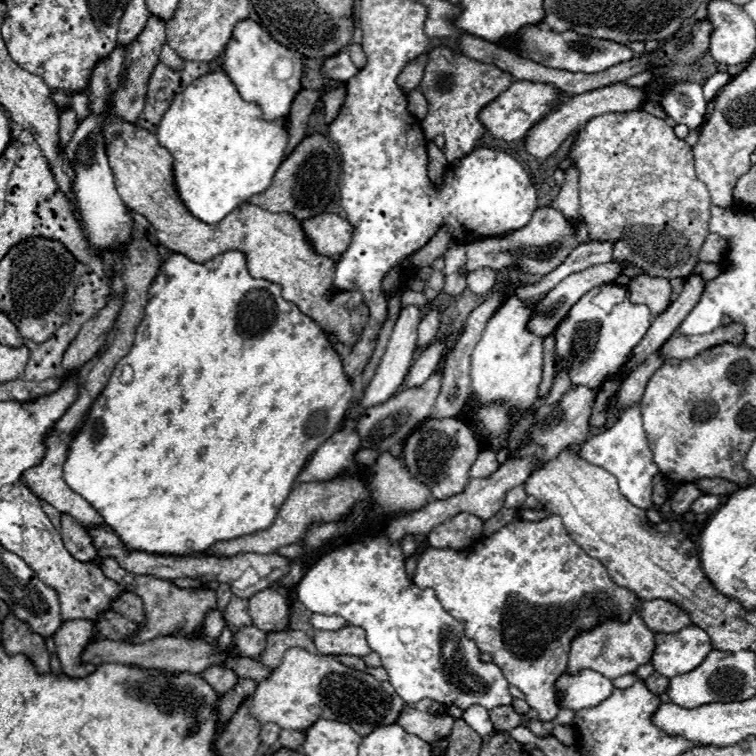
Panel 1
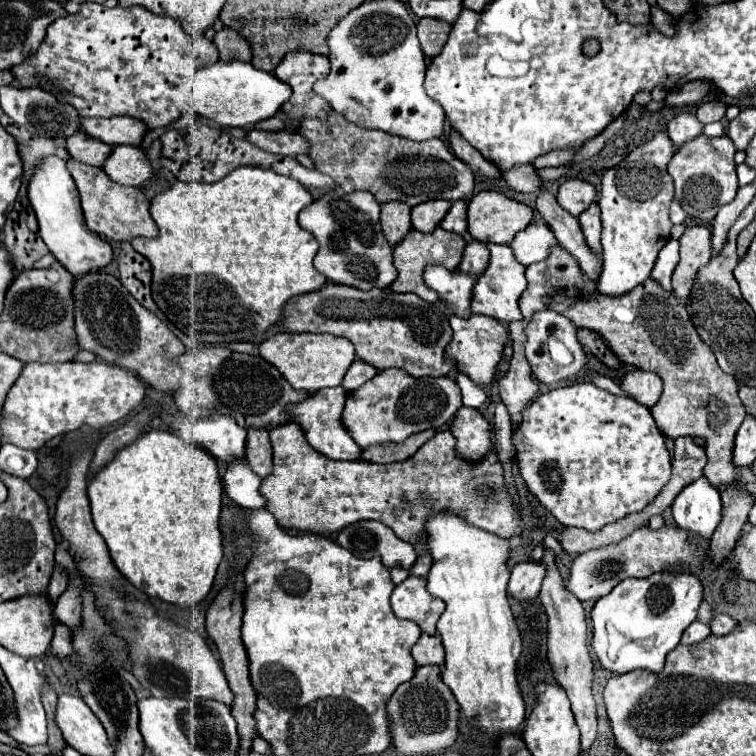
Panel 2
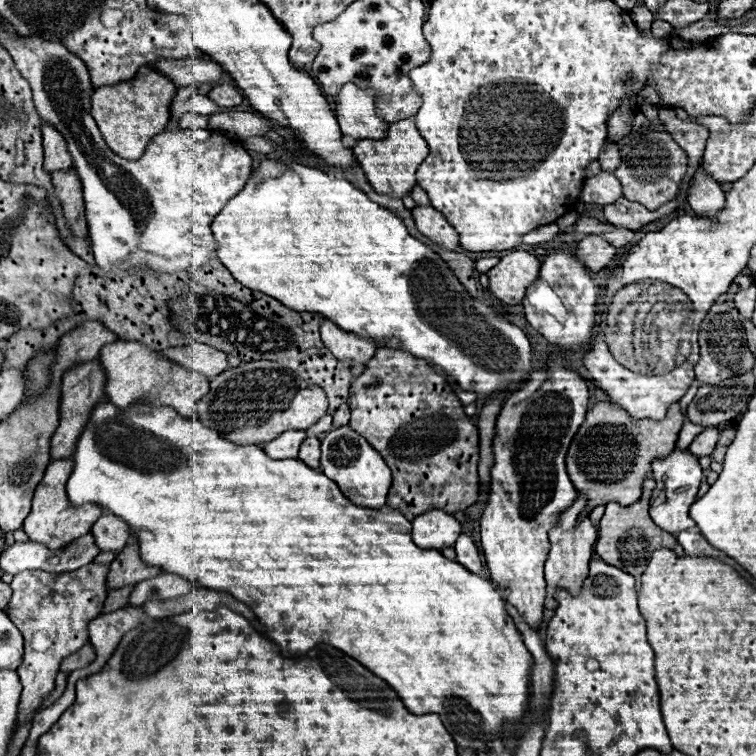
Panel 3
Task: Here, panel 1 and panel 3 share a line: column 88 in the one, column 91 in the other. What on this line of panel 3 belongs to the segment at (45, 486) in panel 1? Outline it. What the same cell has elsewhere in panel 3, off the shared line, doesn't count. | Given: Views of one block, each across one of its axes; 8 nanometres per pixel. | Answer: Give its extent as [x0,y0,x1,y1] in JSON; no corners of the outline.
[24,458,102,550]

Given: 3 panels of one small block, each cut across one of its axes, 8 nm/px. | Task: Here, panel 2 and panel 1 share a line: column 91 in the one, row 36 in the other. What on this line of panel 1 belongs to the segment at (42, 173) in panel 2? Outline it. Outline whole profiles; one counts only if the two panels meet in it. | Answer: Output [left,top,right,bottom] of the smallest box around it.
[220,18,302,120]

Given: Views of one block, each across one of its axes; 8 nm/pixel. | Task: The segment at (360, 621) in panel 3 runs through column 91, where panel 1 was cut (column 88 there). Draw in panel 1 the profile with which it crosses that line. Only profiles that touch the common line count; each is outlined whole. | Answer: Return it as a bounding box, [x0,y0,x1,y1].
[64,250,354,556]

